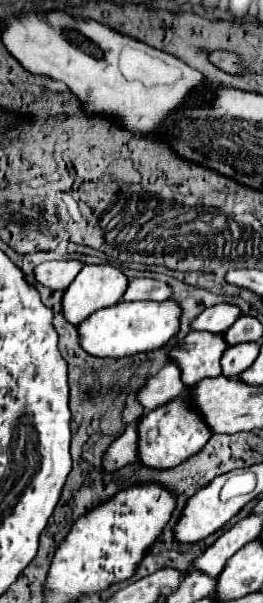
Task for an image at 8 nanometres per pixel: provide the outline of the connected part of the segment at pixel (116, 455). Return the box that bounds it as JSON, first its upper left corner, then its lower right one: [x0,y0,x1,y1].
[102,420,138,472]

